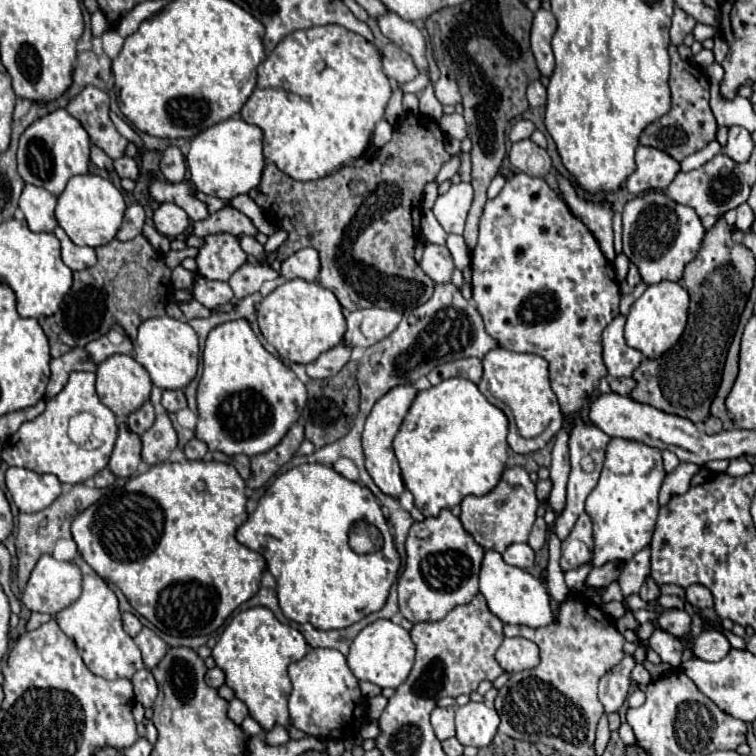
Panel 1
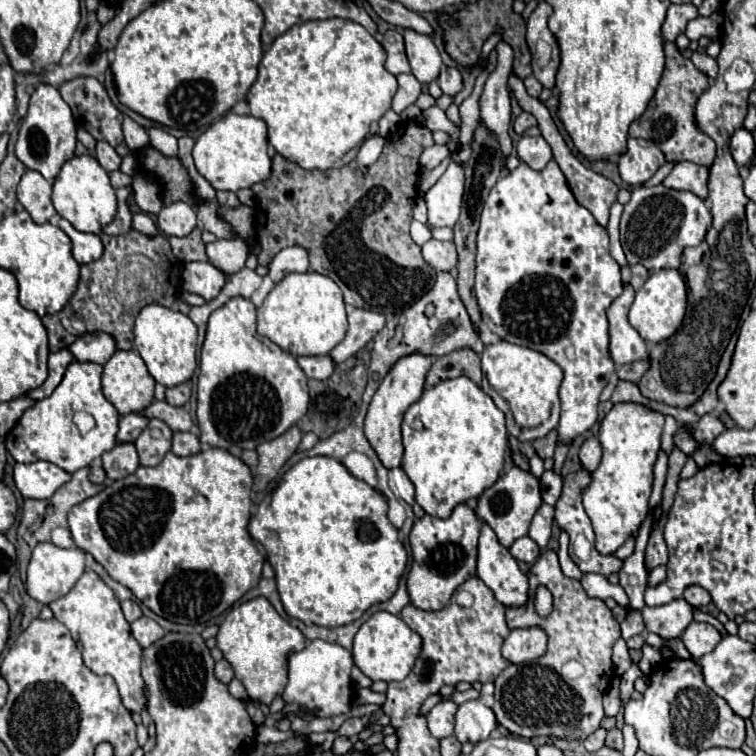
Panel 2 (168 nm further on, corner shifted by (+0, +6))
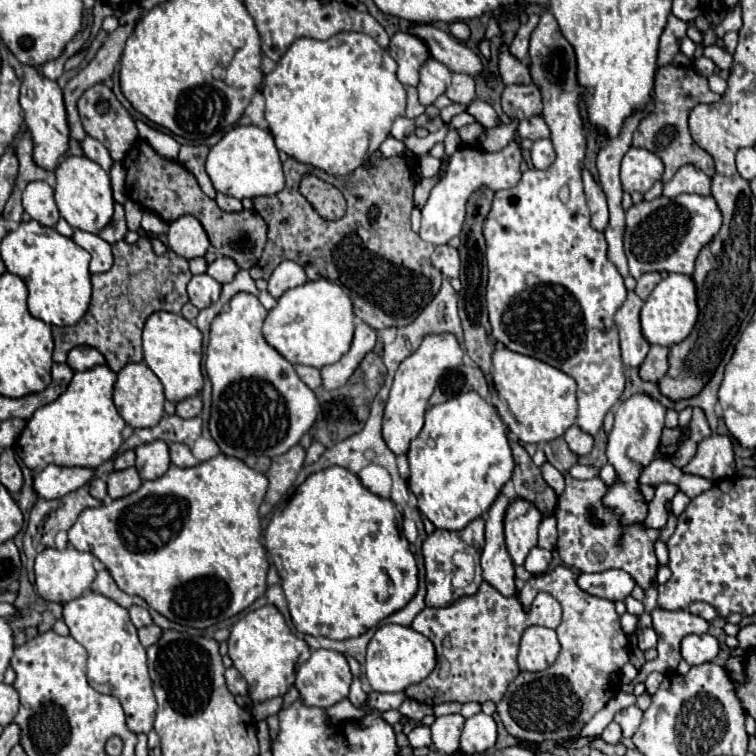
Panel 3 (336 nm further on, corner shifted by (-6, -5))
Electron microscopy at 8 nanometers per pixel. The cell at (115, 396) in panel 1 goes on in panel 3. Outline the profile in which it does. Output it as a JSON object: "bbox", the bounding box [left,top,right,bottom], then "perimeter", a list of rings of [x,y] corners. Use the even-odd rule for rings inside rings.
{"bbox":[114,364,164,428],"perimeter":[[[126,364],[116,378],[114,384],[114,404],[118,408],[118,414],[124,418],[124,422],[132,428],[150,428],[160,422],[164,416],[164,390],[158,376],[144,364]]]}

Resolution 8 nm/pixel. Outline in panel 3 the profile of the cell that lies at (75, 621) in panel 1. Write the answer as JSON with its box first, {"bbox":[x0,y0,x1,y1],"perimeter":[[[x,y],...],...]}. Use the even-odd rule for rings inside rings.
{"bbox":[62,592,156,734],"perimeter":[[[84,592],[72,602],[64,604],[62,618],[70,628],[70,636],[88,652],[88,682],[102,694],[116,696],[126,712],[126,724],[132,732],[148,734],[156,716],[156,698],[146,666],[146,648],[136,636],[136,628],[124,610],[114,600],[98,592]]]}

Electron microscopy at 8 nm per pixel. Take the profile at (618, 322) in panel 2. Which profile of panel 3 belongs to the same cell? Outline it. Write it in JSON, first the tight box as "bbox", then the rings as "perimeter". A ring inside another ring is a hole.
{"bbox":[616,292,650,368],"perimeter":[[[628,292],[626,302],[616,312],[616,326],[620,334],[620,348],[622,348],[622,364],[626,368],[640,366],[646,360],[648,350],[650,350],[650,344],[640,332],[638,314],[640,314],[642,304],[644,302],[634,292]]]}

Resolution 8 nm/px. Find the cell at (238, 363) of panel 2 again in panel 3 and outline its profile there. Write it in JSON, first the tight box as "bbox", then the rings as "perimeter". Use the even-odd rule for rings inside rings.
{"bbox":[206,292,318,460],"perimeter":[[[240,292],[210,326],[206,372],[212,382],[212,412],[208,430],[220,452],[244,460],[246,456],[280,456],[312,428],[318,414],[314,392],[296,376],[294,366],[262,336],[266,308],[256,296]]]}

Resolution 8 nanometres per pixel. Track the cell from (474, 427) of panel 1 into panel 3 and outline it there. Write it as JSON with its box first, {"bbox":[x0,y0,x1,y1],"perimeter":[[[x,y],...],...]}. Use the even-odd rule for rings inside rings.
{"bbox":[408,392,512,530],"perimeter":[[[476,392],[460,394],[444,404],[436,404],[426,410],[424,428],[410,442],[408,450],[410,462],[410,478],[408,486],[412,494],[418,498],[420,512],[442,530],[462,530],[470,520],[482,516],[492,502],[498,498],[500,488],[512,478],[512,452],[506,436],[506,424],[500,420],[496,408],[480,398]]]}

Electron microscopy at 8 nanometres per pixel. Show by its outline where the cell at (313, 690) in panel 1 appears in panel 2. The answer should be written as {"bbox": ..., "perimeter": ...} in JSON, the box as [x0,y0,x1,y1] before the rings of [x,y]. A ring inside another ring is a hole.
{"bbox":[284,639,352,717],"perimeter":[[[322,639],[308,641],[302,651],[290,655],[288,685],[284,689],[286,703],[298,703],[316,713],[316,717],[334,717],[350,713],[352,709],[352,653],[342,645],[334,645]]]}

